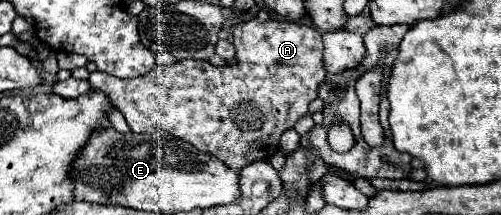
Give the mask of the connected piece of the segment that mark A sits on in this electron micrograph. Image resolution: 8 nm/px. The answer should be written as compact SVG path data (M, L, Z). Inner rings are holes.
M278 19L234 23L234 49L236 63L230 67L214 67L200 59L184 59L170 67L158 65L150 73L134 79L108 77L107 73L95 71L88 80L92 89L104 92L110 103L122 111L130 131L170 133L194 145L198 151L218 157L226 167L240 171L254 161L268 161L278 153L280 135L308 113L308 105L316 99L316 87L324 81L326 69L322 63L322 37L314 27L304 23Z

